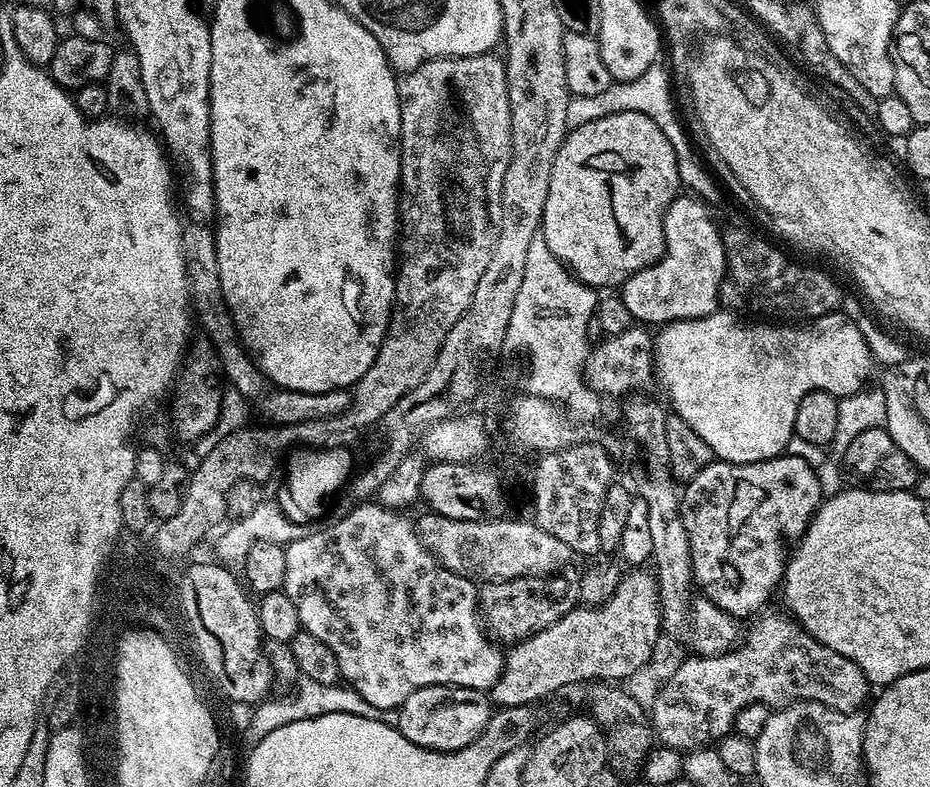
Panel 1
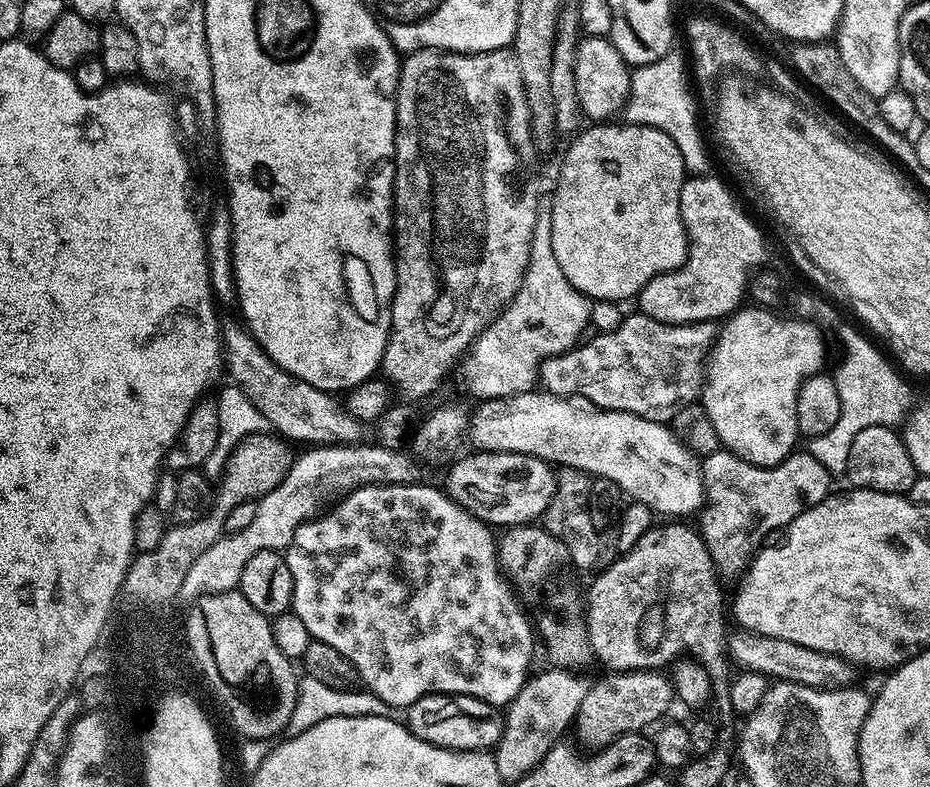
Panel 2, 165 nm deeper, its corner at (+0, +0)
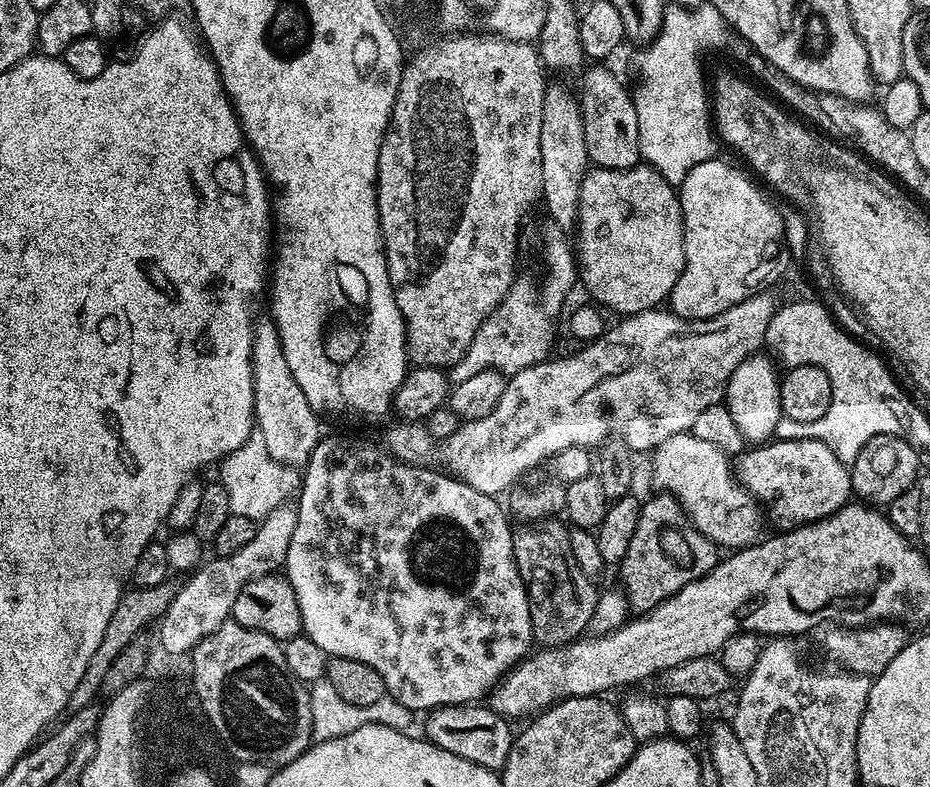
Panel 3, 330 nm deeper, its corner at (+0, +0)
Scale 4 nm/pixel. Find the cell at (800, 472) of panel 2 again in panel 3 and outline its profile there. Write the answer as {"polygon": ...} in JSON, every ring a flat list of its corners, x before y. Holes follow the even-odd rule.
{"polygon":[[773,439,763,446,749,447,735,457,734,471,736,479,753,500,764,506,772,504,772,520,780,530,791,530,833,516,839,508,849,503,853,495,849,465,842,463,825,444,817,440]]}

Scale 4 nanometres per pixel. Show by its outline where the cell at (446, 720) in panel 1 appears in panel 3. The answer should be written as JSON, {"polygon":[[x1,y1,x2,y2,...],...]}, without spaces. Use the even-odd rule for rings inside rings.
{"polygon":[[479,703,445,704,443,708,434,708,427,713,428,721,424,724,423,735,434,746,454,754,458,758,466,758,466,762,474,762,483,768,503,769,506,758,512,749,514,731,505,717,499,716,491,706]]}

